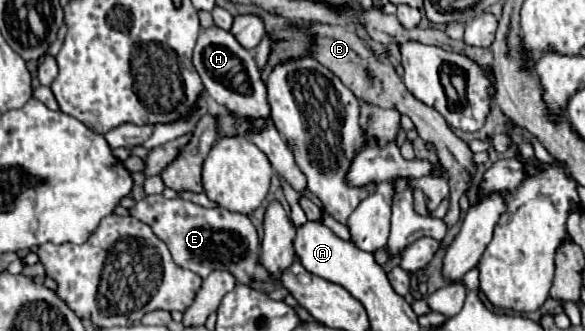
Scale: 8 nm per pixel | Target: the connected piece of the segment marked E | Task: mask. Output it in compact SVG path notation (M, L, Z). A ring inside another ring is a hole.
M162 194L146 196L140 200L130 214L140 222L152 226L154 234L166 242L174 262L180 268L192 270L206 278L212 270L226 268L236 276L238 282L250 284L250 280L270 280L268 272L258 262L258 234L246 214L230 212L226 208L202 208L190 200L174 198L166 200Z

